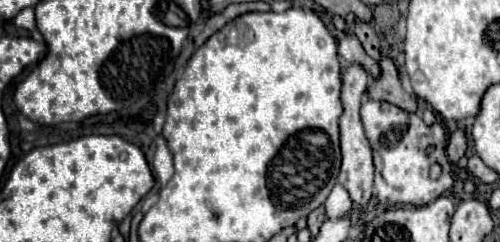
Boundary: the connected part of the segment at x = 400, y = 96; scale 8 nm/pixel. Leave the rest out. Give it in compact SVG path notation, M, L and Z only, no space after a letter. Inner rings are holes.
M381 58L379 68L381 68L381 74L377 78L371 78L369 88L367 88L367 96L373 98L373 100L391 102L391 104L395 104L395 106L399 106L407 112L415 112L417 102L409 92L403 90L393 60L391 58Z

